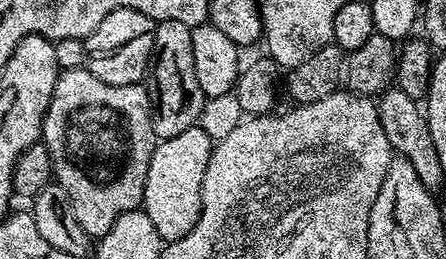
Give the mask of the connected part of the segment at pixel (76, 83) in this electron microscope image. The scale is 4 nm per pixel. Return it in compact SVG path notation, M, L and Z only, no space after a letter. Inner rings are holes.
M85 68L62 70L56 80L56 88L52 92L52 100L48 104L48 112L42 121L42 137L40 142L50 153L53 181L60 188L64 188L68 200L72 204L72 212L76 212L76 220L79 222L80 228L84 228L84 232L89 234L91 239L97 240L102 238L104 232L108 232L108 228L112 228L112 224L116 224L116 220L120 216L124 216L124 212L137 210L141 207L142 197L144 196L144 180L148 176L148 164L152 160L152 152L156 145L154 129L152 128L152 94L149 89L146 91L144 87L145 85L142 84L136 86L104 84L104 80L92 76L92 72Z

